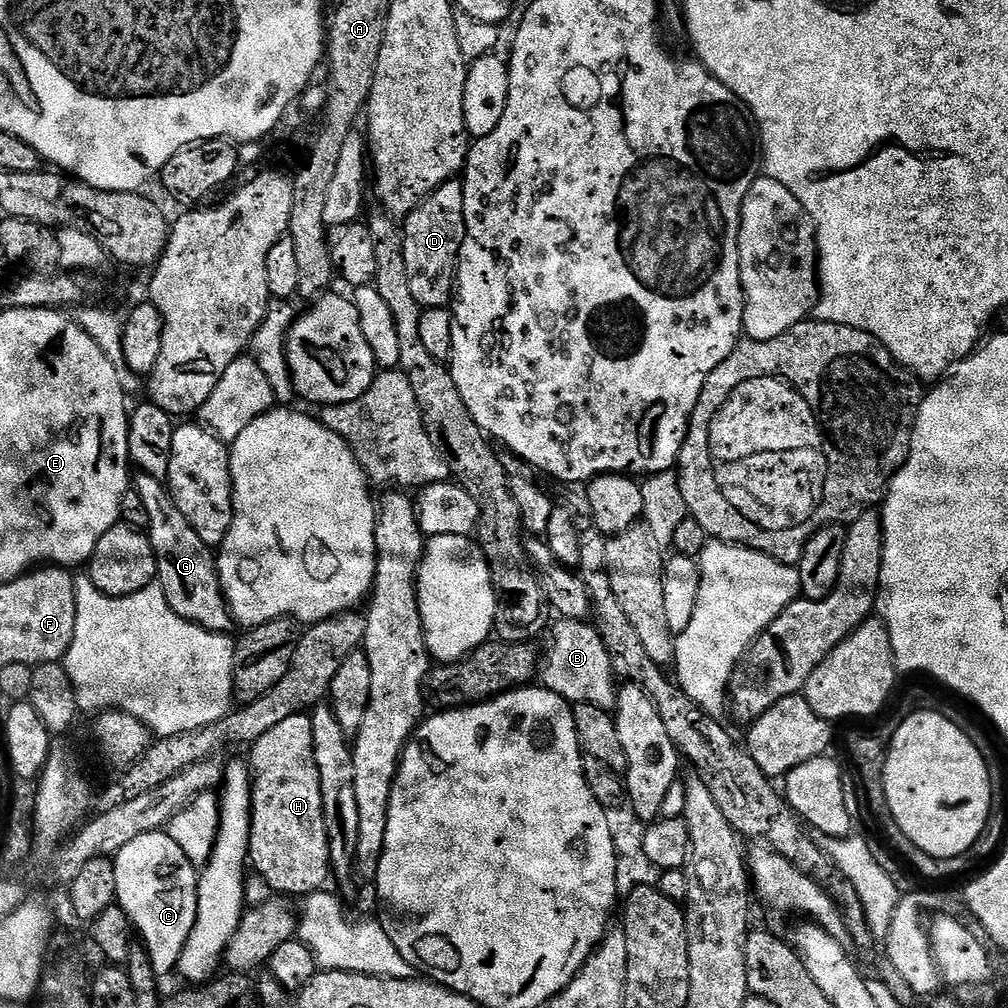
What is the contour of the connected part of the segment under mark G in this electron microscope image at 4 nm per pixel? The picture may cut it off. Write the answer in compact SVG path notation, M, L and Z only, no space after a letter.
M143 474L137 477L134 488L140 492L142 503L149 515L146 535L156 555L158 582L166 594L170 610L174 610L174 614L186 618L191 624L202 626L208 632L231 633L234 621L228 603L224 601L213 549L206 542L202 542L198 534L194 534L194 526L186 522L182 510L178 510L172 500L171 491L161 481Z

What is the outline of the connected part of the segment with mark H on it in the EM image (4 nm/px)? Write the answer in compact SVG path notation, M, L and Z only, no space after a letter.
M311 715L285 718L278 722L274 730L262 734L262 738L258 738L256 743L251 745L250 752L250 768L254 773L254 815L248 847L251 867L256 867L255 875L261 876L273 893L283 894L288 898L307 898L327 885L324 883L330 880L332 871L326 822L322 814L322 786L318 778L318 762L314 762Z

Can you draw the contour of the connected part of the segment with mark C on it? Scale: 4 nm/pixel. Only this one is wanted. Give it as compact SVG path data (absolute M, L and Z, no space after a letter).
M164 830L138 835L114 856L116 903L128 915L157 977L177 971L186 938L190 938L198 916L199 881L198 869Z

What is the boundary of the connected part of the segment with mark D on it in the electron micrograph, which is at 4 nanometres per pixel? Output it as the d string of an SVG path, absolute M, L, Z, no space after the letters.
M453 178L438 186L412 213L403 217L402 231L406 278L410 278L414 302L418 302L421 309L448 308L454 300L456 268L460 265L460 251L466 238L463 179Z

